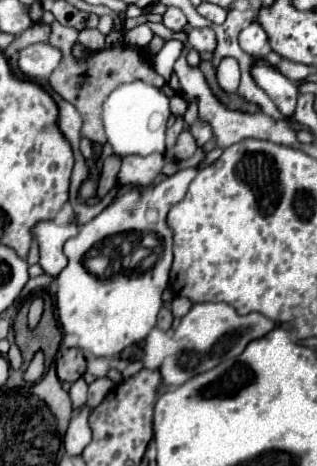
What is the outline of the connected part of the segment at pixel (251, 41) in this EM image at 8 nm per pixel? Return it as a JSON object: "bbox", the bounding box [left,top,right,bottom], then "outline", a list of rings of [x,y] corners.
{"bbox":[239,21,269,57],"outline":[[[253,21],[249,23],[241,33],[239,33],[239,45],[245,53],[249,55],[257,55],[263,57],[269,49],[269,41],[267,41],[267,33],[261,27],[261,23]]]}

